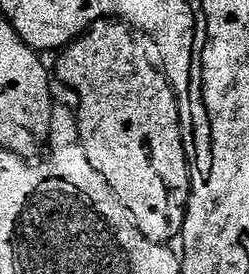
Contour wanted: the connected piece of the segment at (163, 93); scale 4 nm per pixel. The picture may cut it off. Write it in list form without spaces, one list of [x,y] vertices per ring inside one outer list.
[[[113,18],[98,20],[56,57],[55,76],[71,91],[77,92],[75,115],[87,162],[91,162],[91,166],[107,182],[117,201],[128,210],[133,225],[148,240],[168,245],[180,237],[181,227],[185,225],[185,208],[189,205],[191,191],[189,159],[185,157],[177,96],[165,79],[164,71],[141,53],[136,39],[138,37],[128,24]]]

